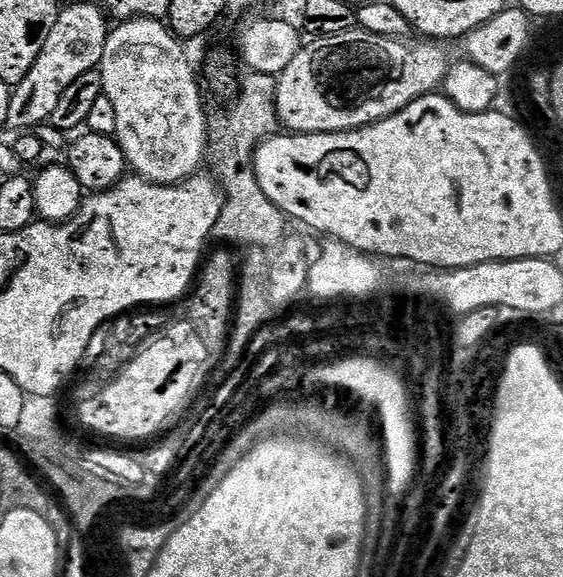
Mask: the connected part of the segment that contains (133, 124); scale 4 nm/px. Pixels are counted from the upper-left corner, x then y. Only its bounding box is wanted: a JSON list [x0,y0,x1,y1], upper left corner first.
[100,17,208,185]

